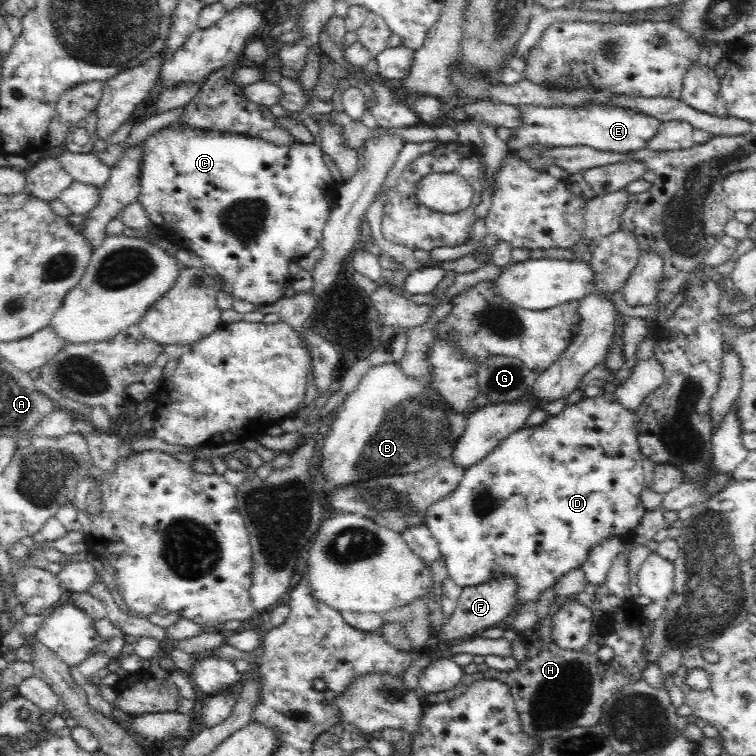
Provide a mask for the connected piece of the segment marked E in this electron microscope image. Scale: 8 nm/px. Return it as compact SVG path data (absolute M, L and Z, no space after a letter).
M592 103L583 107L534 107L524 105L519 108L524 116L524 124L518 130L512 130L512 139L508 149L517 152L533 144L548 147L576 148L588 146L594 151L607 154L632 154L648 149L650 140L657 134L661 123L644 114L623 110L612 105Z

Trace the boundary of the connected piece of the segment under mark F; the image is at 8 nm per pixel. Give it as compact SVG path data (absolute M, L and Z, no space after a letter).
M502 576L490 580L487 583L468 586L460 592L458 604L450 620L447 620L444 630L439 636L442 640L461 639L463 636L472 636L487 628L493 628L496 624L504 622L508 616L512 616L512 610L518 604L518 590L520 590L517 578Z

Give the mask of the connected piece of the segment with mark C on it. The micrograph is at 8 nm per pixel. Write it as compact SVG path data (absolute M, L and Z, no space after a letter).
M178 122L148 136L148 139L140 146L143 146L143 158L139 177L140 193L136 202L142 205L142 209L146 211L151 222L163 230L169 247L196 253L205 266L213 268L221 278L230 282L233 286L230 292L232 298L262 305L276 302L278 298L284 297L284 290L286 290L286 286L290 284L292 278L289 273L292 260L300 260L308 252L317 248L321 242L326 220L328 214L330 214L330 206L336 200L340 186L333 179L328 166L324 164L320 146L300 142L296 142L292 146L272 145L272 143L248 135L200 130L188 125L178 125Z

